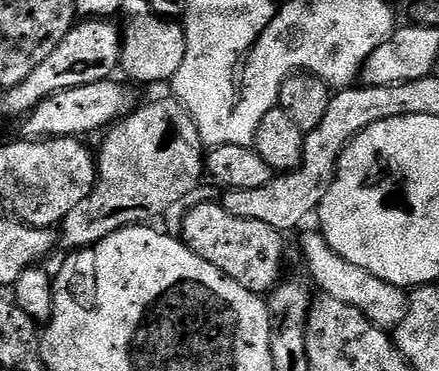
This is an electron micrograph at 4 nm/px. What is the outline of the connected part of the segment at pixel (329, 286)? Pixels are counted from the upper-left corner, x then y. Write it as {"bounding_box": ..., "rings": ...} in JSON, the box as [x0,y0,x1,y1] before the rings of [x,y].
{"bounding_box":[301,230,407,329],"rings":[[[316,230],[309,231],[301,239],[301,251],[313,270],[311,279],[321,286],[321,295],[335,297],[335,301],[343,301],[343,305],[351,305],[351,309],[359,309],[367,321],[382,329],[395,329],[403,321],[407,306],[407,295],[402,288],[391,285],[371,273],[367,269],[359,269],[359,265],[351,265],[351,261],[343,261],[331,245],[327,245],[324,235]]]}

